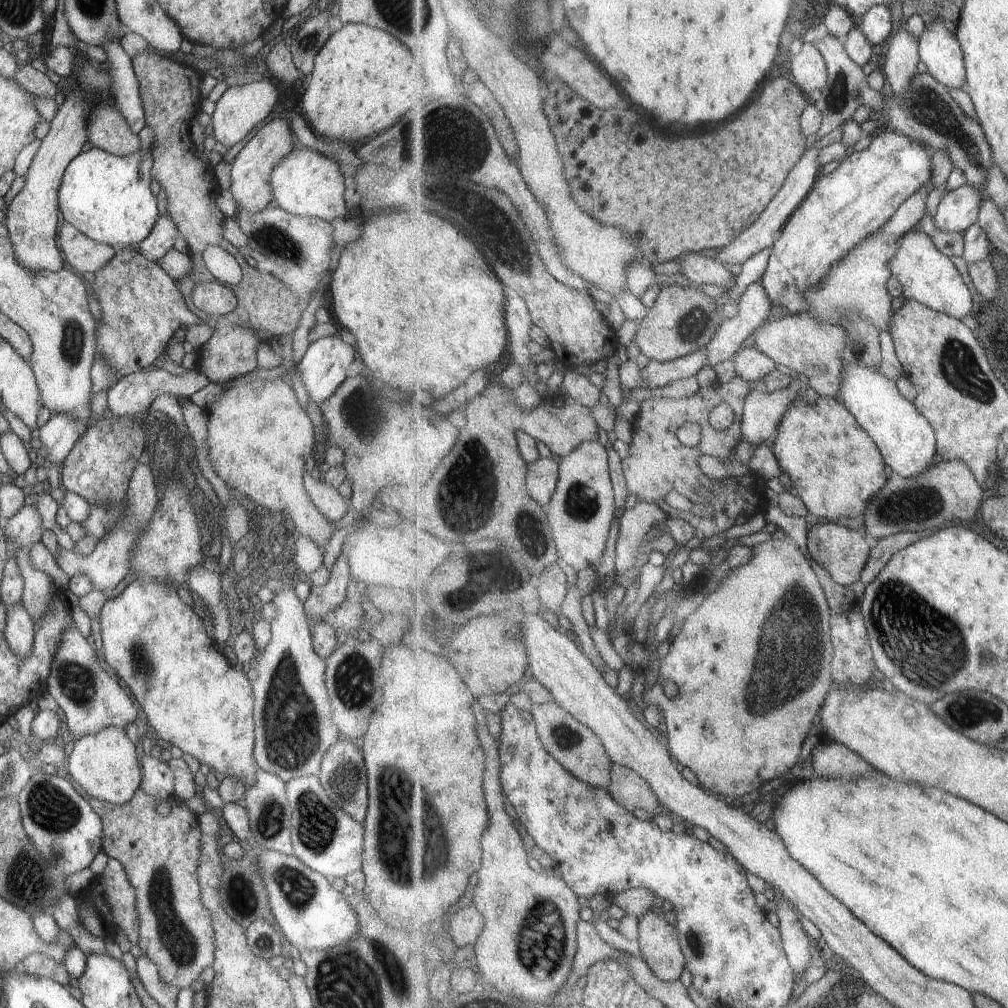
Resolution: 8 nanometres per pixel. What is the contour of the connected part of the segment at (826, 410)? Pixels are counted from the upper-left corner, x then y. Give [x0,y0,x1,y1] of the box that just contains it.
[772,397,890,521]

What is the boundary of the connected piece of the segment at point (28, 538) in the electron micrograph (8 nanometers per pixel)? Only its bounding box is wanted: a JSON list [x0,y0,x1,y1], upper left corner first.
[3,505,45,547]

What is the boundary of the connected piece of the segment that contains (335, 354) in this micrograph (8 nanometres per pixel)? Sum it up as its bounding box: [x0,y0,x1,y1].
[294,335,354,403]

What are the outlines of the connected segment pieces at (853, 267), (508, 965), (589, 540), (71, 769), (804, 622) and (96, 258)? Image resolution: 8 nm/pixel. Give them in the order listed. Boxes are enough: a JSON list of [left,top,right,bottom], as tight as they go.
[[808,188,927,329],[471,726,581,1000],[546,441,618,571],[62,727,142,805],[649,538,835,800],[57,223,115,273]]

